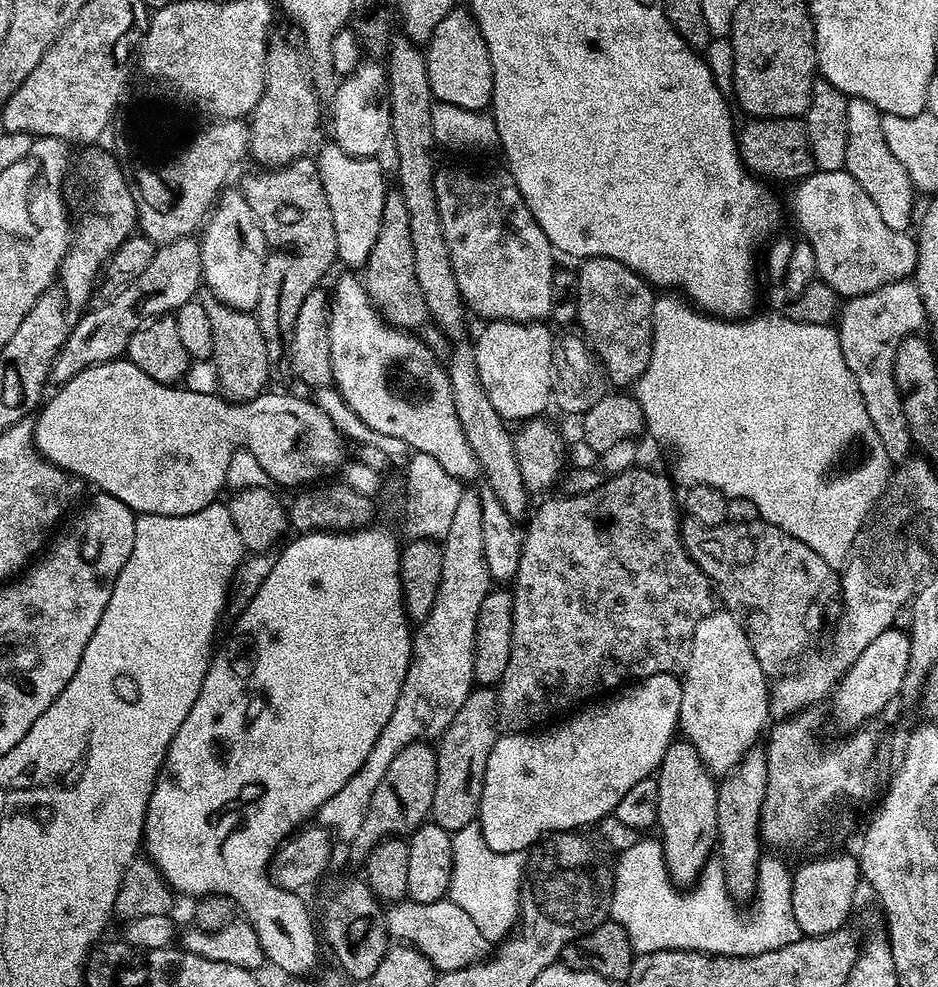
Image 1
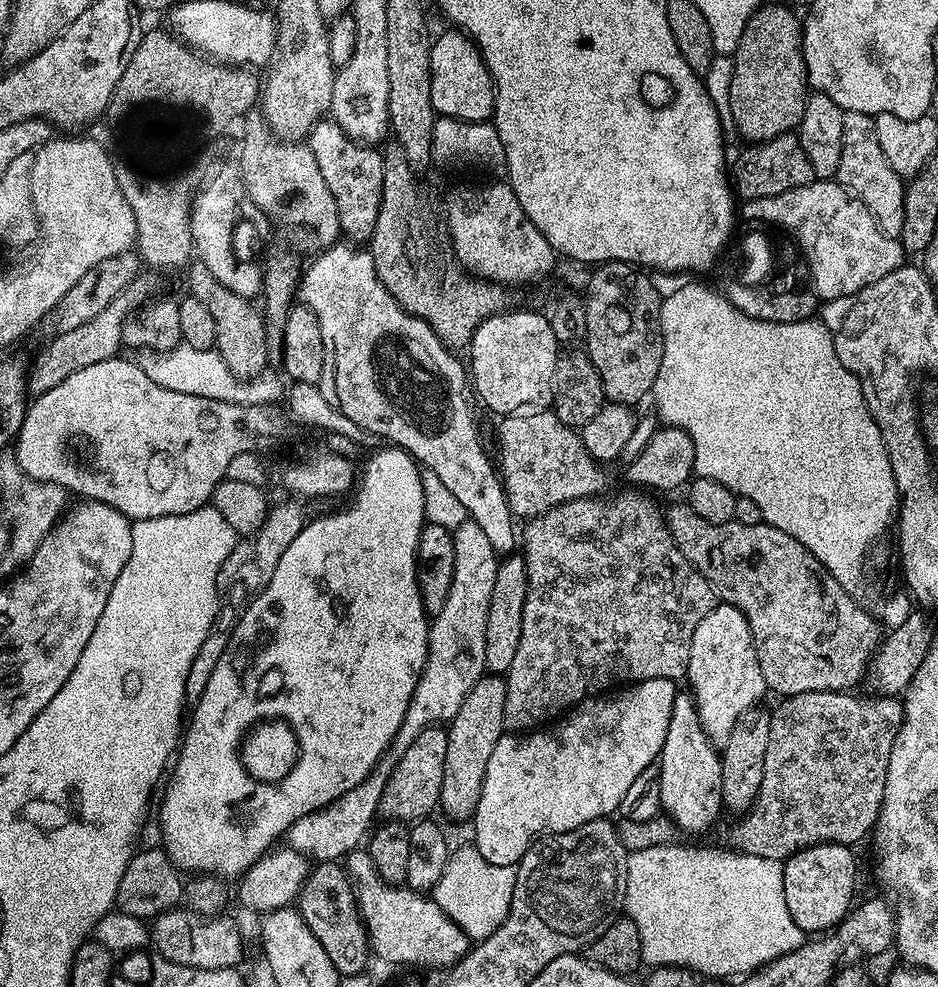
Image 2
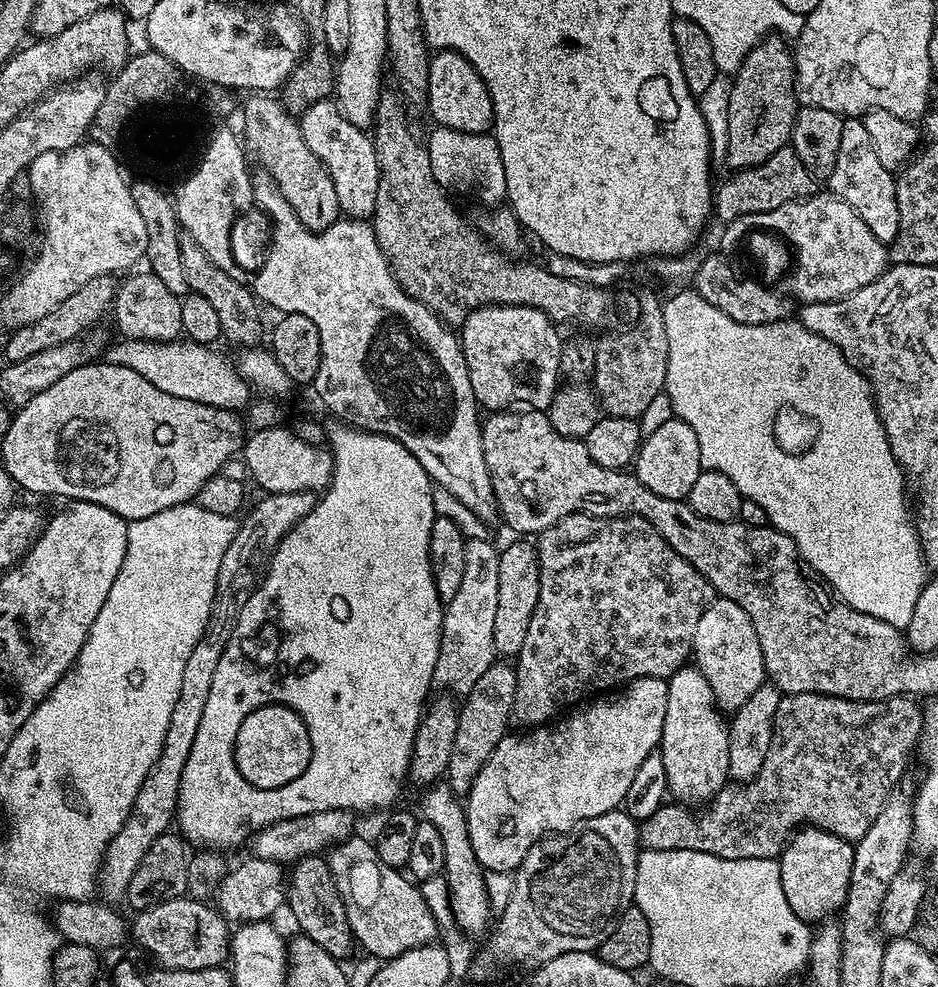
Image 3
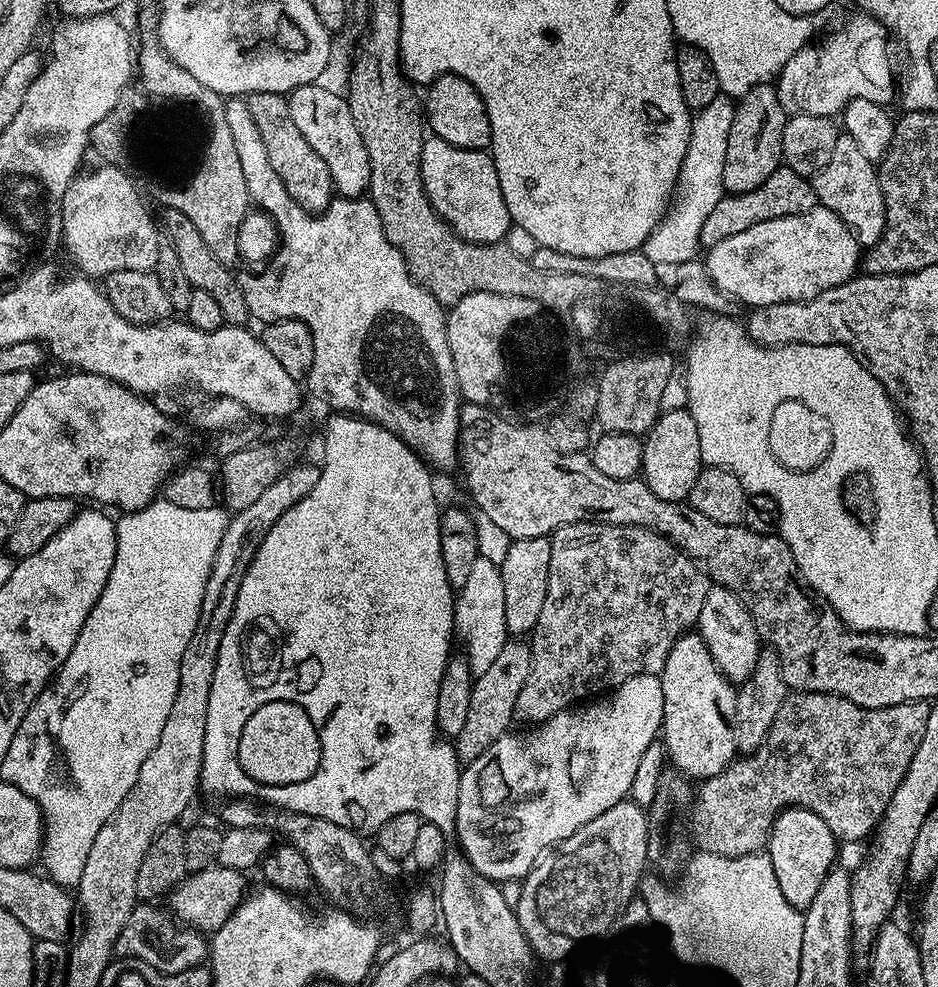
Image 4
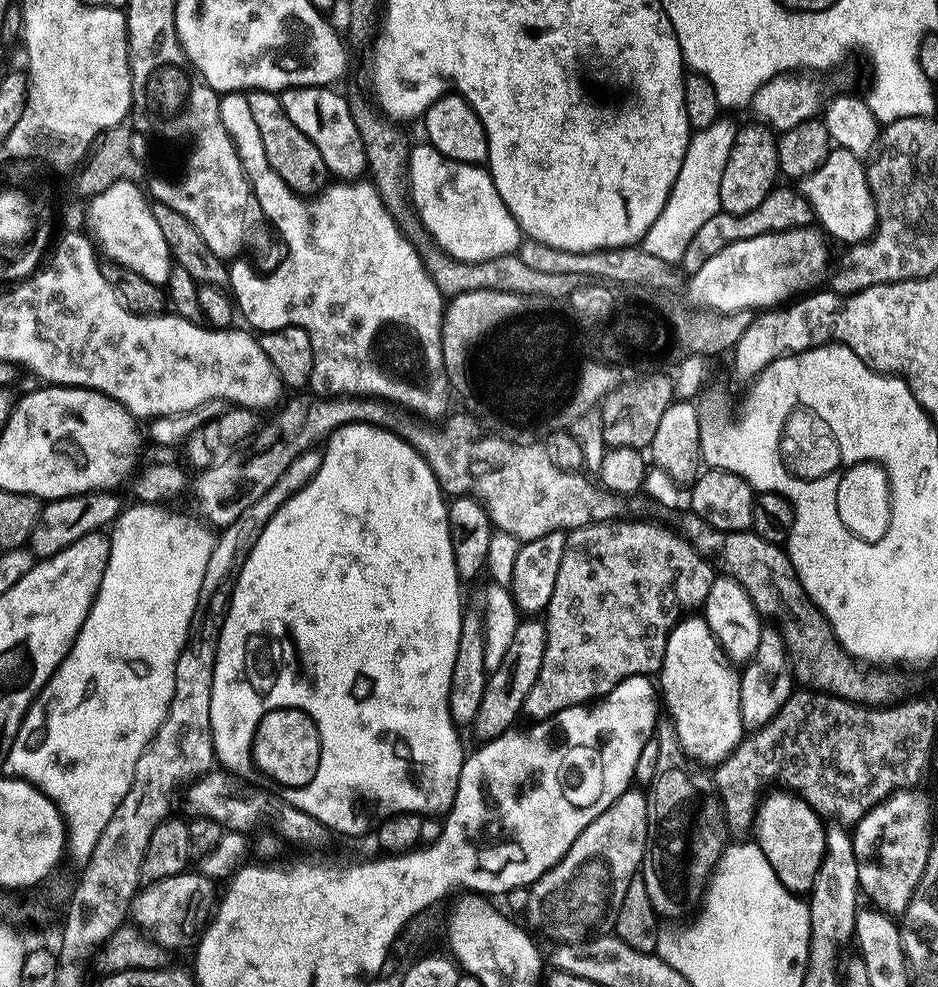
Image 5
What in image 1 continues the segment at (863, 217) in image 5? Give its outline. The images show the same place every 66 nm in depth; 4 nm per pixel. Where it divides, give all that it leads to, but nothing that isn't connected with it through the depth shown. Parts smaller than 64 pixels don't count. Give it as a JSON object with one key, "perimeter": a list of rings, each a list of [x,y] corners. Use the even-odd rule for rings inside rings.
{"perimeter":[[[851,98],[846,106],[846,162],[844,168],[858,182],[858,186],[862,186],[862,190],[866,190],[866,194],[870,194],[870,198],[874,202],[874,206],[878,206],[878,214],[882,214],[882,222],[886,222],[886,226],[890,226],[893,234],[904,234],[909,231],[908,227],[913,227],[914,216],[912,220],[912,196],[914,197],[914,189],[910,182],[910,174],[906,174],[906,166],[902,166],[902,162],[898,162],[898,158],[894,158],[894,154],[890,154],[890,146],[886,146],[886,138],[882,138],[882,122],[880,111],[870,102],[866,102],[863,98]]]}

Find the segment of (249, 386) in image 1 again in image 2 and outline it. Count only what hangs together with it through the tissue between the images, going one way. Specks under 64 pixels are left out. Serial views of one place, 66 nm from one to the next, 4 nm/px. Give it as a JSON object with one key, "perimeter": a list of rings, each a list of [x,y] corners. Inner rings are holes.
{"perimeter":[[[192,262],[187,265],[188,289],[187,291],[198,302],[203,302],[210,310],[210,315],[214,318],[214,326],[218,326],[218,338],[216,339],[216,351],[220,352],[226,365],[237,378],[247,380],[258,375],[268,363],[268,339],[264,329],[264,317],[258,311],[251,299],[242,294],[234,294],[234,290],[226,290],[210,270],[199,262]]]}

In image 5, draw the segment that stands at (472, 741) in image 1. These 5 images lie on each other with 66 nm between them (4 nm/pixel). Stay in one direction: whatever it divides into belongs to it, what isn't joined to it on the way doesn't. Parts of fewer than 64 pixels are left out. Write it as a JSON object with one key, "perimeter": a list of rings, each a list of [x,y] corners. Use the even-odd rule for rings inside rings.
{"perimeter":[[[521,619],[520,625],[514,630],[514,642],[510,642],[506,650],[506,658],[502,658],[499,666],[488,673],[486,690],[478,705],[478,714],[470,725],[471,731],[476,731],[477,741],[496,740],[517,723],[516,715],[519,717],[523,713],[526,694],[530,694],[538,678],[538,670],[542,670],[542,654],[545,650],[546,630],[543,619]]]}

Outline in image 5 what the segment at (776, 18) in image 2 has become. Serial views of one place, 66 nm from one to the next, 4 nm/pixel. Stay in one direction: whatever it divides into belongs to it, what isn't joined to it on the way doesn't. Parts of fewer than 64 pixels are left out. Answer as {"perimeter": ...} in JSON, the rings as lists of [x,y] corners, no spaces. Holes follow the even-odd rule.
{"perimeter":[[[755,122],[739,129],[736,141],[730,150],[730,158],[726,162],[726,170],[722,170],[722,190],[720,191],[720,207],[731,216],[754,210],[777,187],[776,176],[781,175],[778,162],[778,136],[764,122]]]}

